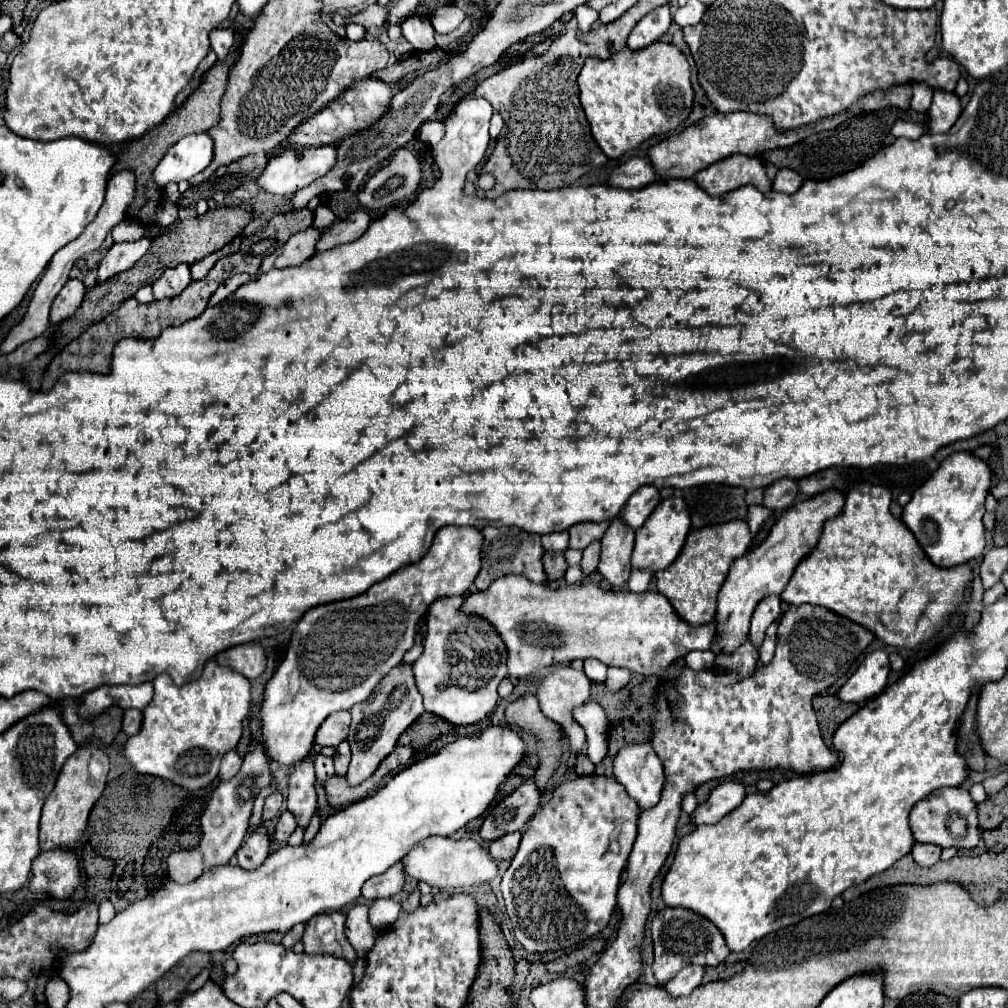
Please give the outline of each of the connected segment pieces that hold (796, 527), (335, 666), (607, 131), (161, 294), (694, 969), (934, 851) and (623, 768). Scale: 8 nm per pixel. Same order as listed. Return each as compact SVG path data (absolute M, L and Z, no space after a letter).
M834 489L792 505L790 509L784 511L784 515L776 521L772 531L768 533L768 537L756 549L744 553L742 557L738 557L732 563L730 573L718 593L718 607L716 607L716 617L714 617L716 637L722 639L722 641L718 641L722 653L726 653L726 655L734 653L748 639L750 619L752 619L752 613L754 613L756 605L760 603L760 599L764 599L772 593L780 595L784 591L796 565L816 545L816 541L822 533L822 525L828 519L836 517L842 511L842 507L844 507L844 495Z
M456 525L442 527L435 535L430 551L423 556L422 561L401 567L400 571L397 570L390 574L390 577L385 577L384 581L372 585L366 593L363 592L358 597L330 602L328 605L325 603L320 607L317 605L314 609L311 607L308 613L303 613L304 617L298 621L292 633L284 661L264 687L264 701L258 713L258 717L262 719L260 743L272 761L278 761L280 765L294 765L302 761L310 753L314 745L314 735L322 721L334 711L350 709L356 703L366 701L374 687L380 683L380 679L402 661L406 651L414 645L418 619L424 615L428 605L440 597L468 593L480 571L484 537L475 526Z
M660 41L638 51L624 47L608 59L586 59L578 85L592 137L610 159L636 149L652 135L676 129L690 115L694 103L686 57L676 45Z
M178 265L174 269L166 269L164 275L152 283L154 289L154 299L166 299L166 297L176 297L180 295L190 283L190 267L188 265Z
M688 965L674 979L670 979L664 985L664 989L670 995L674 995L674 997L690 995L702 983L702 977L704 977L704 967L700 967L700 965Z
M916 843L914 849L912 849L912 855L914 855L914 861L922 867L932 867L938 859L940 859L940 847L934 847L934 845L924 845L924 843Z
M638 743L620 749L614 759L614 775L640 809L650 809L660 801L664 769L650 743Z

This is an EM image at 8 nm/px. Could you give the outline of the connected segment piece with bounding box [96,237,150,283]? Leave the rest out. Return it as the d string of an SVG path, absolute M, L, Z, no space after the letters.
M142 237L140 241L134 241L134 243L116 243L116 245L112 245L112 249L100 261L96 283L104 283L110 277L134 267L144 257L144 253L148 249L150 249L150 241L146 237Z

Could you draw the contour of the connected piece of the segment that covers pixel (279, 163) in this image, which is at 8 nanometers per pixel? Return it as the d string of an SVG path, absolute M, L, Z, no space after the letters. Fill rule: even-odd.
M336 145L304 149L302 155L294 149L284 149L282 155L268 161L258 185L268 193L294 195L298 189L324 177L336 165Z

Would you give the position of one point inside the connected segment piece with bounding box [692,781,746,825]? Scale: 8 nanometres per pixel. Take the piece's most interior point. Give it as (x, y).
(726, 796)

